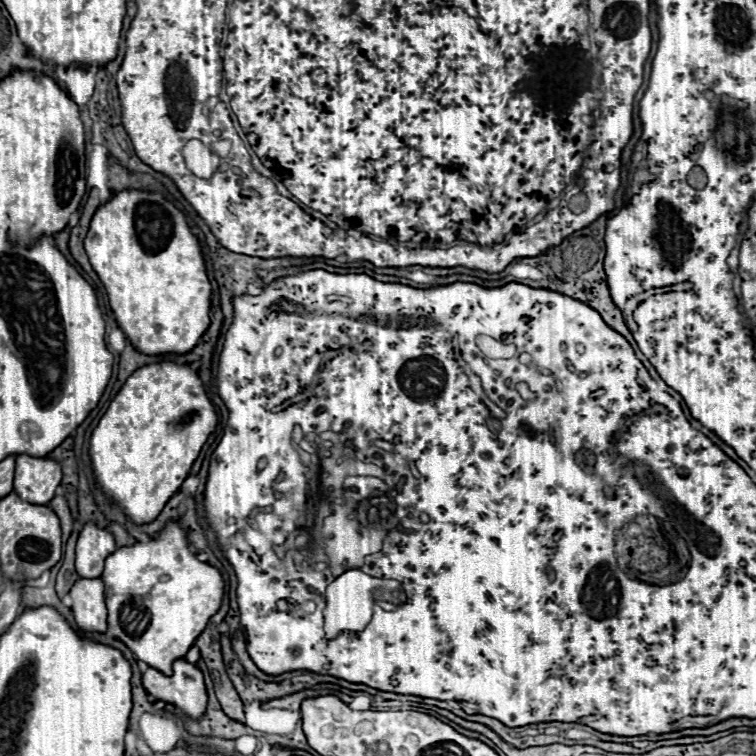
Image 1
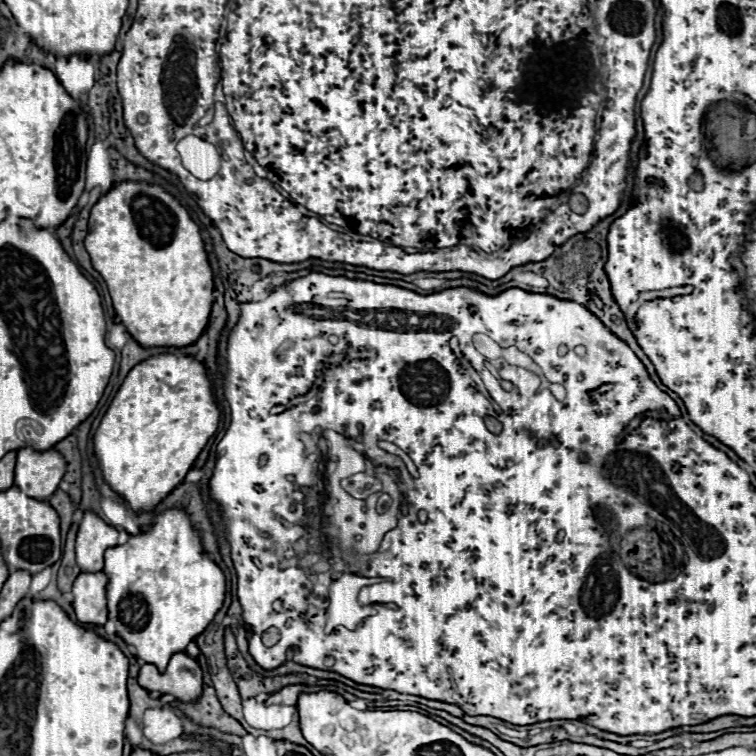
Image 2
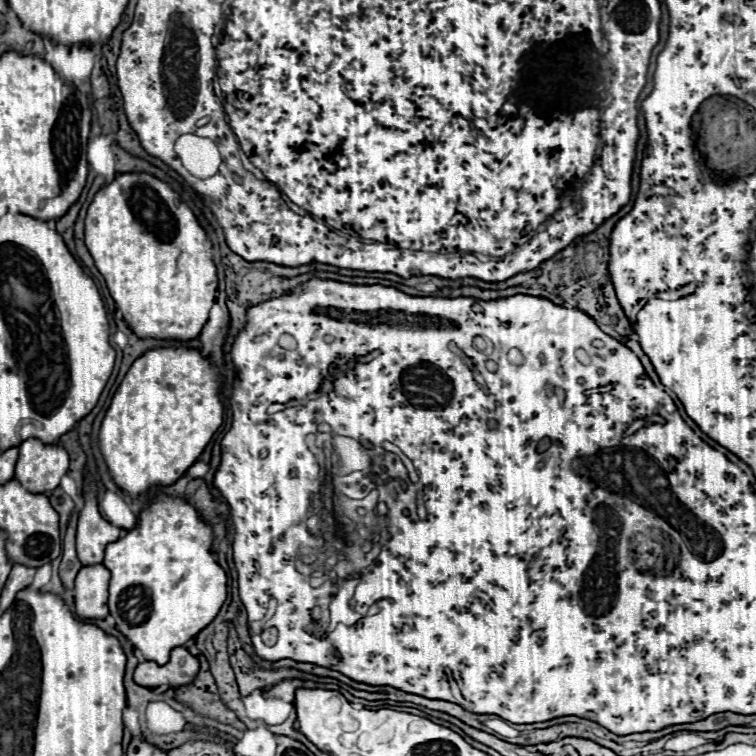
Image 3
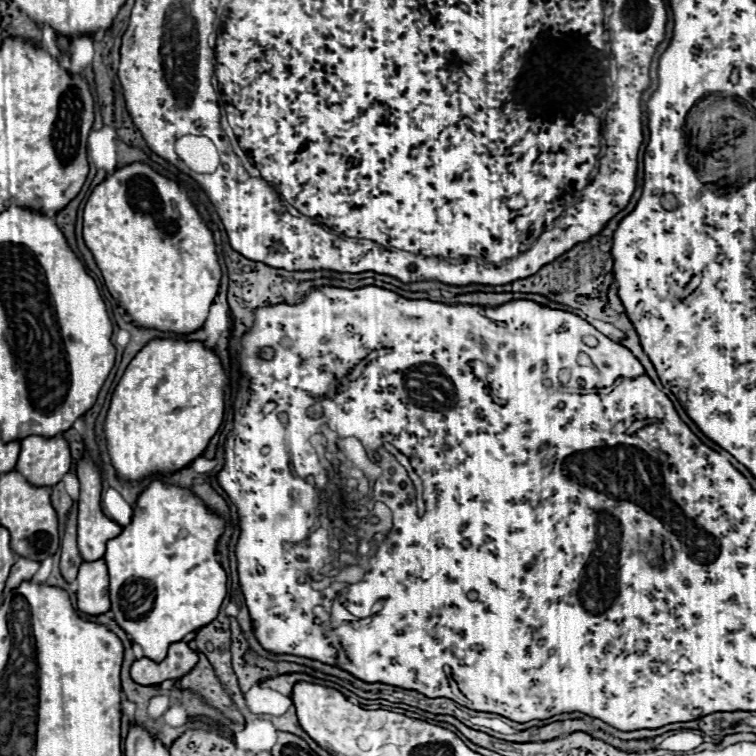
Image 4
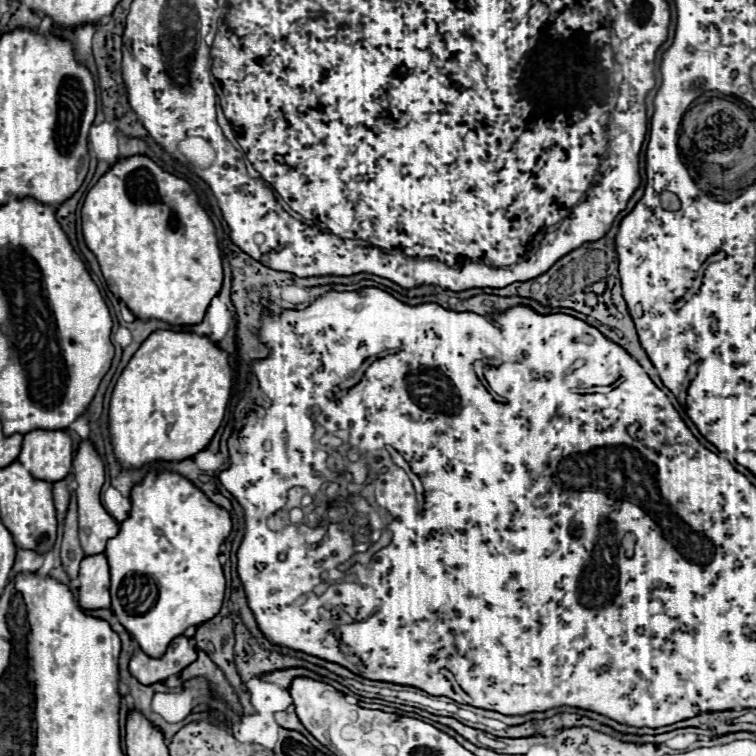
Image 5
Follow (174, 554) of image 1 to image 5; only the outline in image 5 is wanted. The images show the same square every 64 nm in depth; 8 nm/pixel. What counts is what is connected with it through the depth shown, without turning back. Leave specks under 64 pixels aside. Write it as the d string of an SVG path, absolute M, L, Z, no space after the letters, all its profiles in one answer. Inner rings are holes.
M152 468L142 484L134 486L132 510L120 524L120 532L108 540L104 554L112 576L112 612L150 658L160 658L166 646L178 638L178 634L184 634L188 626L200 626L220 612L226 580L218 554L230 530L232 522L228 512L212 504L192 482L174 472Z

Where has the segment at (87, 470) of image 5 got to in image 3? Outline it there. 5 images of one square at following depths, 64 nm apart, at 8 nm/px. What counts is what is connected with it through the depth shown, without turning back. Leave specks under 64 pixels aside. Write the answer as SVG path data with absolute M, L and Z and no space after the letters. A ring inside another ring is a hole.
M84 480L84 508L78 518L76 550L84 566L96 566L104 560L104 548L120 538L120 528L106 522L98 512L96 486Z

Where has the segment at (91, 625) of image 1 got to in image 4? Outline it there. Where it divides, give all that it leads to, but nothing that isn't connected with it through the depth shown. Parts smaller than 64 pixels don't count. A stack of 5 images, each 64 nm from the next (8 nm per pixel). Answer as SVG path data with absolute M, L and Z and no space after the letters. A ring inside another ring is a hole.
M104 560L82 562L78 572L78 610L90 616L98 616L110 610L108 598L108 570Z

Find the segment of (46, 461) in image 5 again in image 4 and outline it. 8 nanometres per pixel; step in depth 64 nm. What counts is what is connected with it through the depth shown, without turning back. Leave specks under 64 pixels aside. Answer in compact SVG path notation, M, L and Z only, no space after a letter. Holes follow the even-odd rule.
M28 436L20 442L20 448L16 472L32 486L56 486L70 470L70 450L62 436Z

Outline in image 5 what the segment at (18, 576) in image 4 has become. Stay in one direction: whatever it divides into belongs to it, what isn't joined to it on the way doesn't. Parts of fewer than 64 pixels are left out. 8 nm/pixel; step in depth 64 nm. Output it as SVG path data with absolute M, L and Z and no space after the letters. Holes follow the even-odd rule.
M18 550L16 564L12 566L10 580L14 580L18 574L24 574L24 572L36 572L42 566L42 562L44 562L42 554L32 552L32 550Z

